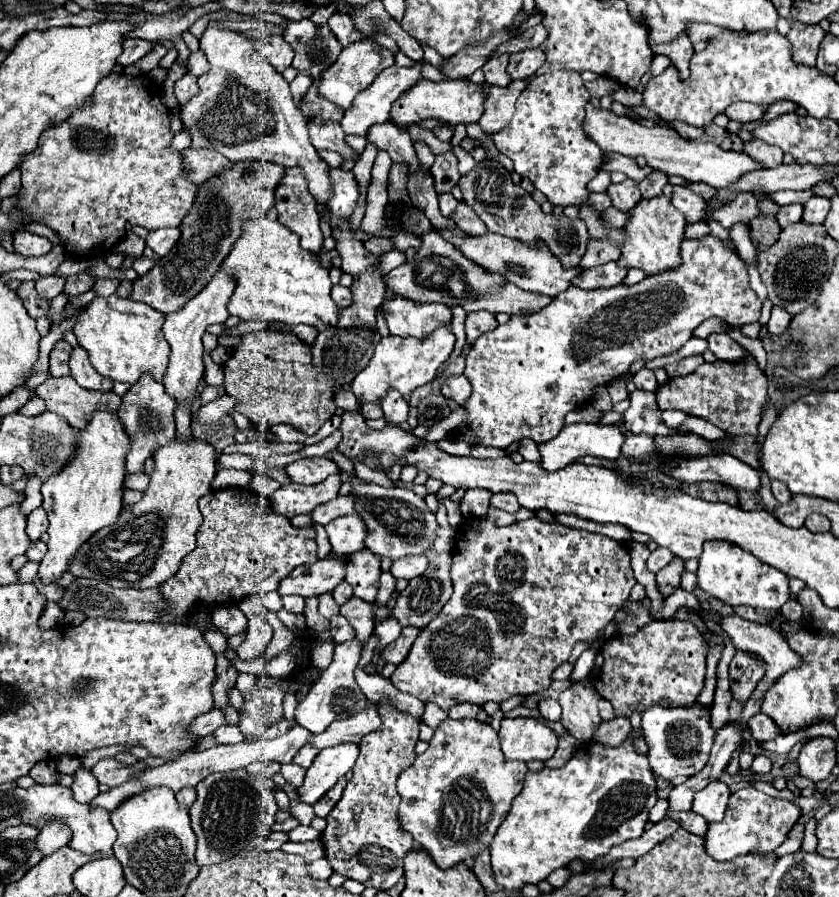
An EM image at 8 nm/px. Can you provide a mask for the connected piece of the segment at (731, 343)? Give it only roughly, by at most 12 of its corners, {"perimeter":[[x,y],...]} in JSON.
{"perimeter":[[727,332],[707,338],[709,350],[723,362],[743,362],[741,348]]}

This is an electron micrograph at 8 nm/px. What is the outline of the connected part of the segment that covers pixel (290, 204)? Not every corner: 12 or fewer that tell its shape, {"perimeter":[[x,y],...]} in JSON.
{"perimeter":[[301,168],[275,190],[277,220],[319,254],[321,218]]}

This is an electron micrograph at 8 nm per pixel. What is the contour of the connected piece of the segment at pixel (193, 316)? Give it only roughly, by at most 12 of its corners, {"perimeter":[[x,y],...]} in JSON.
{"perimeter":[[219,268],[165,316],[165,392],[191,408],[205,370],[201,336],[229,318],[233,276]]}

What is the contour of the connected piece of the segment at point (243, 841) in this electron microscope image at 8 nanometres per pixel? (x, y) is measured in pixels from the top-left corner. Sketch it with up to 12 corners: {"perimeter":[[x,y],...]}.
{"perimeter":[[245,770],[197,784],[195,860],[243,856],[263,814]]}

